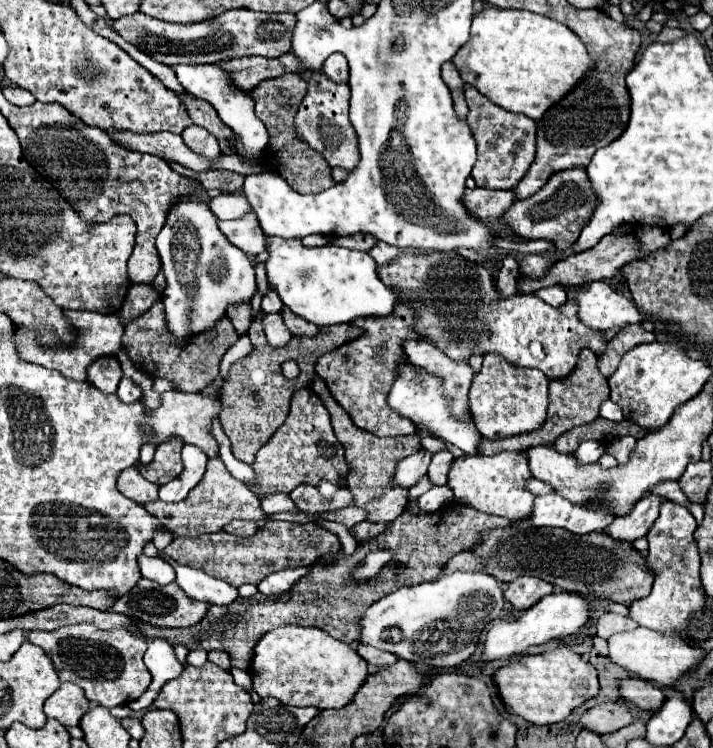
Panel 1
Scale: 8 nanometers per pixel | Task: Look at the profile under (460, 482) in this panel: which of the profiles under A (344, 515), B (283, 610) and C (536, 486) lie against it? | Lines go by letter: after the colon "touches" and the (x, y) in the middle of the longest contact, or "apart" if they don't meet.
A: apart
B: touches (484, 511)
C: touches (525, 486)

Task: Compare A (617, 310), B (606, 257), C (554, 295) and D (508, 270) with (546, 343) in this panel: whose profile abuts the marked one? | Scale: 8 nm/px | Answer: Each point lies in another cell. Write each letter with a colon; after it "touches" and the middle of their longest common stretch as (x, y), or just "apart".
A: touches (581, 320)
B: touches (527, 292)
C: touches (548, 303)
D: touches (500, 291)

